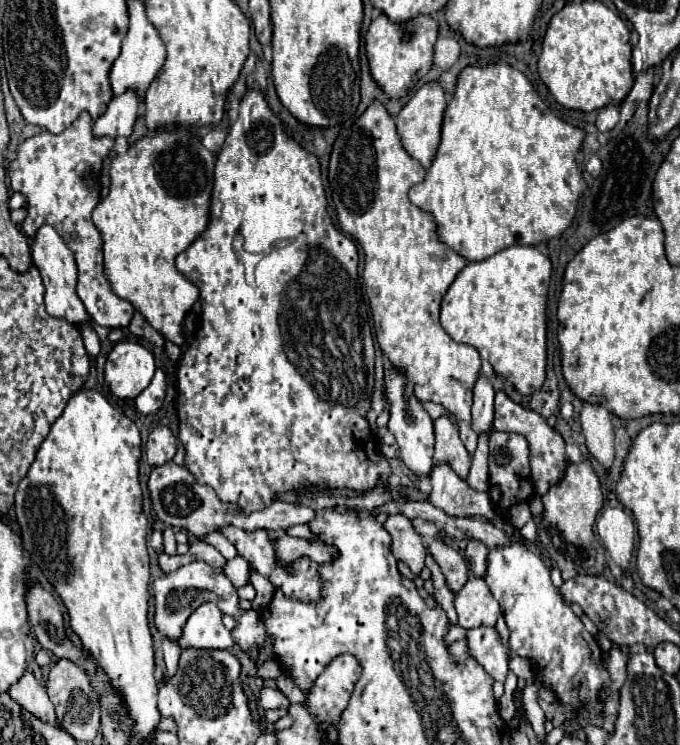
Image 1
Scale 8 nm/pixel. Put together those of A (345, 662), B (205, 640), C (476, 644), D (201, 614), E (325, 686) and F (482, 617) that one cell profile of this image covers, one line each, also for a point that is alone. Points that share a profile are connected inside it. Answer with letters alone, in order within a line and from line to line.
A E
B D
C
F

